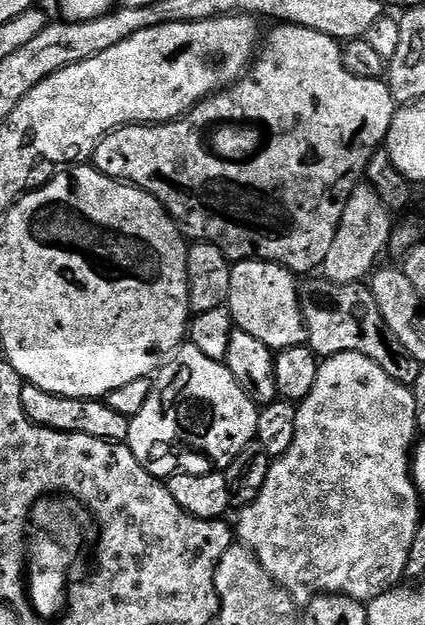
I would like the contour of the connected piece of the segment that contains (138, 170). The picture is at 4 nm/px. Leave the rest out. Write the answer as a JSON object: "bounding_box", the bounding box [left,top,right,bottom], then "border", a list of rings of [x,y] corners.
{"bounding_box":[91,23,398,274],"border":[[[277,23],[273,28],[276,29],[269,36],[267,33],[252,67],[237,84],[225,88],[223,92],[213,92],[202,103],[195,104],[189,112],[185,112],[179,120],[171,120],[168,124],[129,124],[127,128],[114,130],[106,138],[102,138],[91,163],[103,176],[132,184],[143,192],[148,192],[180,225],[181,232],[189,241],[218,246],[218,250],[222,250],[222,254],[226,254],[233,262],[268,260],[272,264],[281,264],[283,268],[291,268],[297,274],[303,274],[311,268],[319,269],[323,265],[326,253],[334,242],[334,234],[342,222],[346,202],[367,173],[370,158],[383,145],[398,105],[384,80],[367,80],[350,74],[344,61],[341,41],[297,24]]]}

